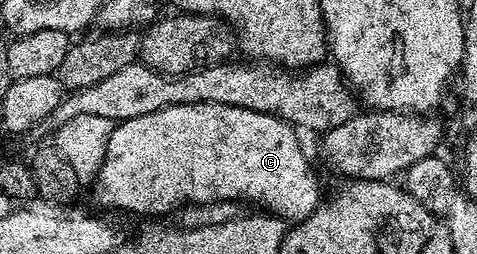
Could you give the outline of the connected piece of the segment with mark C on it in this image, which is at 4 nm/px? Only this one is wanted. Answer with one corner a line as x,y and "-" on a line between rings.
192,102
190,104
176,104
163,110
148,112
148,116
136,116
123,122
118,122
114,127
112,136
108,142
108,152
104,164
100,168
96,179
97,185
102,185
102,194
114,206
122,210
135,210
138,214
166,214
170,209
181,207
183,204
197,204
200,202
232,202
237,203
238,198
246,202
259,202
259,207
265,208
269,213
291,223
303,222
309,218
317,206
315,199
315,185
320,181
319,175
314,175
310,166
301,166
298,163
298,137
299,131
289,122
279,118
277,114
265,114
259,110
249,110
243,106
222,104
220,102

